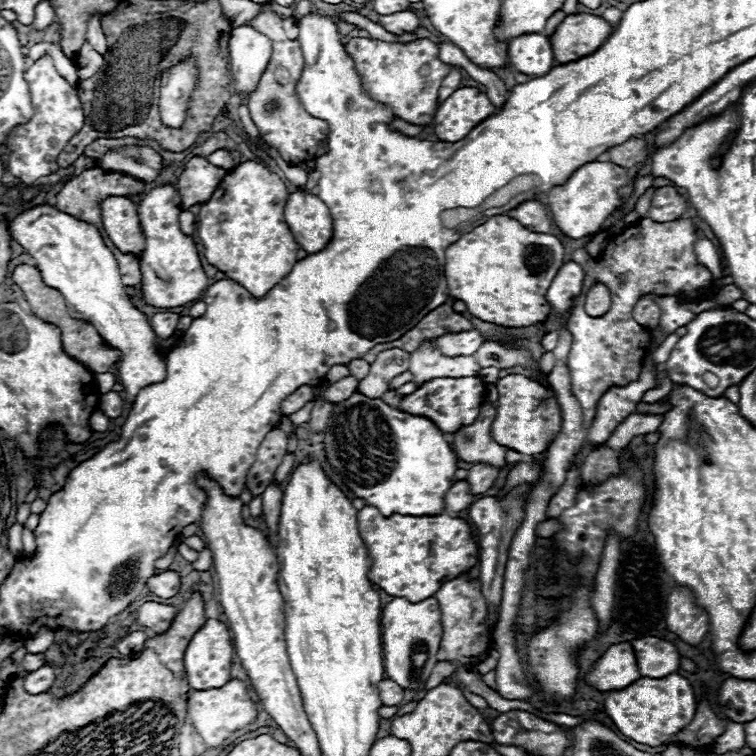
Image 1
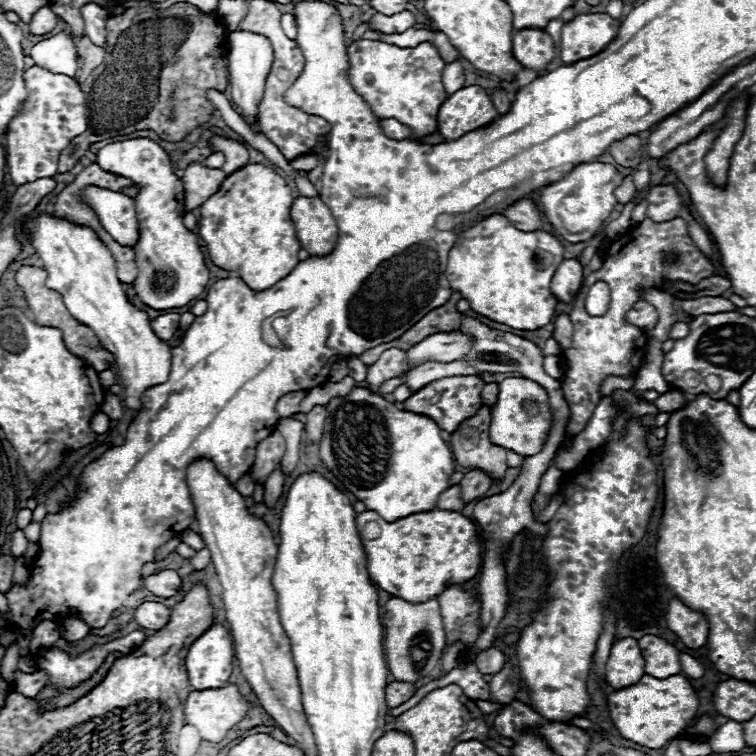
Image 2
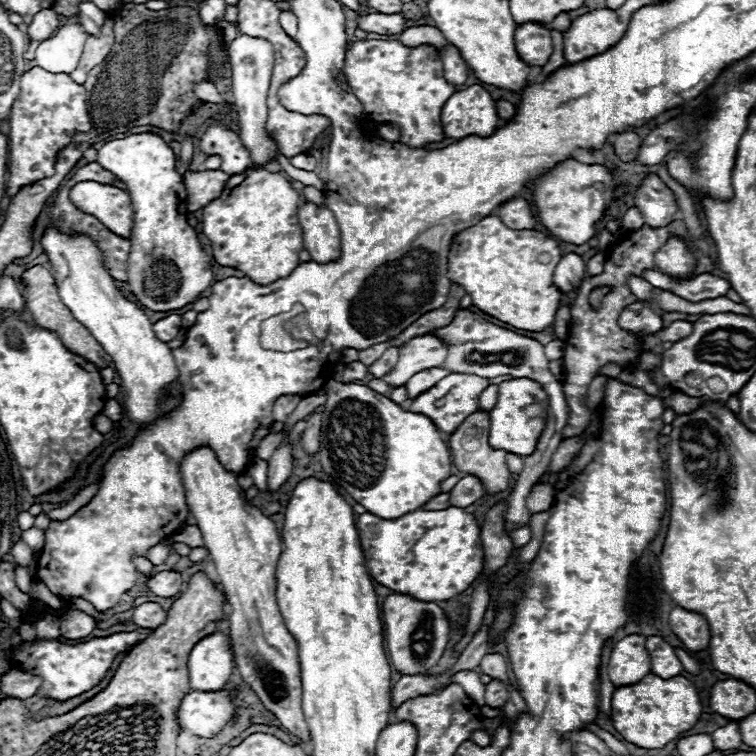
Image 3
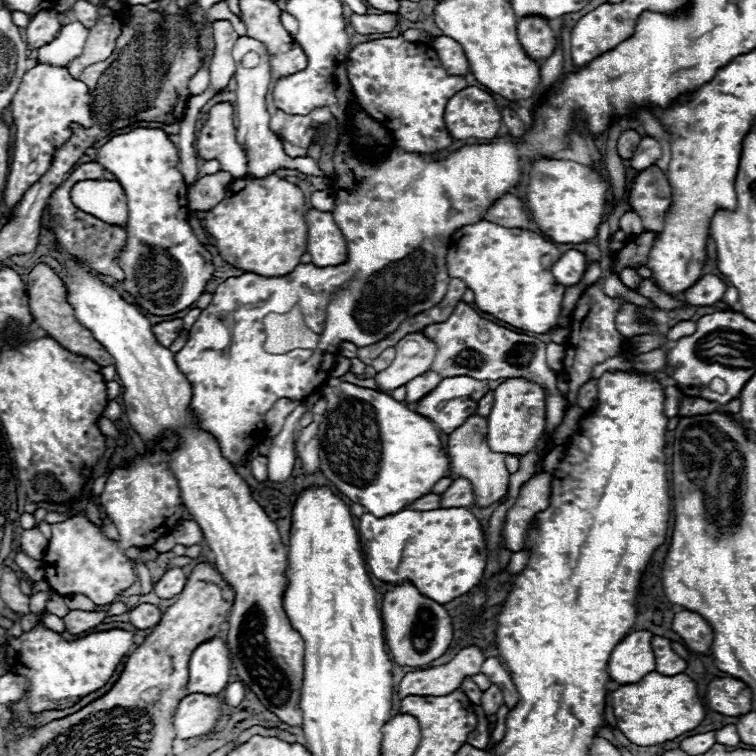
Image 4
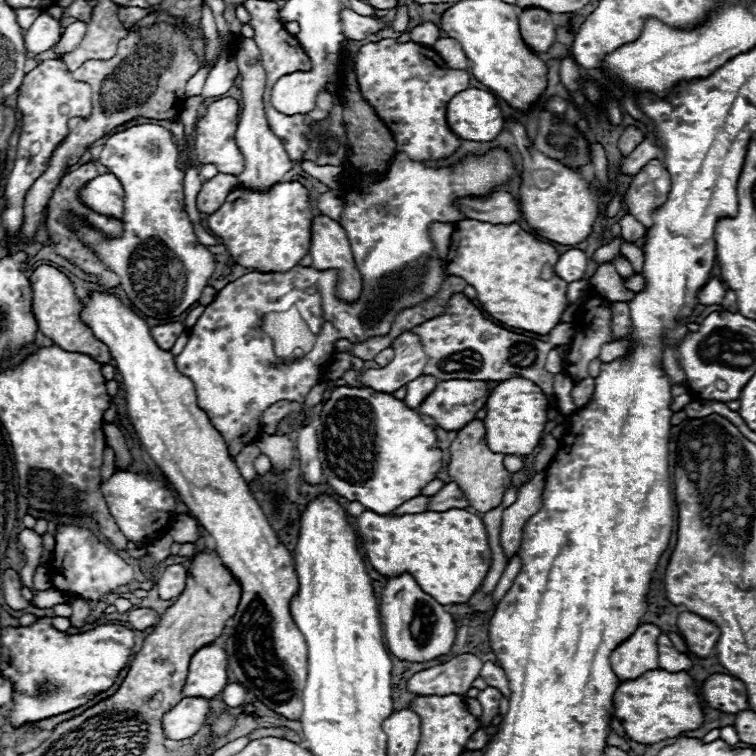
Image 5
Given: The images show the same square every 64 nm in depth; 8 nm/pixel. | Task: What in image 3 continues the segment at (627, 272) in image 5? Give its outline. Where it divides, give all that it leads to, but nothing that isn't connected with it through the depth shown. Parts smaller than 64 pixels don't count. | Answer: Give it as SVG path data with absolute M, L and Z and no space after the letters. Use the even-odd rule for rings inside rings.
M630 276L628 278L628 288L632 290L632 294L640 300L650 300L650 290L652 290L652 284L648 284L644 278L640 276Z

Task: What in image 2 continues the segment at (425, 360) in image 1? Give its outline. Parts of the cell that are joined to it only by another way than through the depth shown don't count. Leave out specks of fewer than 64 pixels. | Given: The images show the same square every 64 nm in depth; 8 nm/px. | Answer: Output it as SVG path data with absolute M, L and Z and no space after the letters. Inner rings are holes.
M448 362L448 364L420 364L416 366L408 378L406 384L412 392L418 392L420 388L424 388L426 384L446 378L446 376L460 376L460 374L478 374L474 368L468 368L464 362Z

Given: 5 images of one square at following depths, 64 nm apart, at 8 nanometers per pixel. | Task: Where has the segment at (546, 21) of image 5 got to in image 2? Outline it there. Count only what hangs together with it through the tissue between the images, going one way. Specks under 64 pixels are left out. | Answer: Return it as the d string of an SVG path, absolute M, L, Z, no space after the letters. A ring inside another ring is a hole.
M524 28L512 36L514 58L530 70L544 70L556 56L554 42L546 30Z

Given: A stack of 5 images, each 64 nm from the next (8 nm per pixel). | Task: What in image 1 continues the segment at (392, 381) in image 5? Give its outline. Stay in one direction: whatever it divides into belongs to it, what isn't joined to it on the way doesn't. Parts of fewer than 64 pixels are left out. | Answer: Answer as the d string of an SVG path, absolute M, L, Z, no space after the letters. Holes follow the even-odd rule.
M468 330L468 332L438 336L438 338L434 338L434 342L444 356L450 356L450 358L470 356L482 344L482 334L478 330Z

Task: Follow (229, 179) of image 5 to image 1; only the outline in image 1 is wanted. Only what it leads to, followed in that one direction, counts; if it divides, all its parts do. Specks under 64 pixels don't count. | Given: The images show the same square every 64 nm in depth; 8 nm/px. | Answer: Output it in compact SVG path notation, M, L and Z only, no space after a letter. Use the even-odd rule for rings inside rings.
M200 156L192 158L186 164L182 176L178 178L178 190L182 194L182 208L188 210L190 206L206 202L226 174L228 172L224 168L216 168Z

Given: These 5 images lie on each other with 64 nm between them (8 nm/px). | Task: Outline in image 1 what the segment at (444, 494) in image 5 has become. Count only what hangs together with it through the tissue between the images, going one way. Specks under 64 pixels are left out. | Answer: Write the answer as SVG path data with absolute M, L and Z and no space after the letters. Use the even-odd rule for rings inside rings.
M476 464L476 466L470 468L466 482L470 484L470 492L472 494L482 494L488 488L492 488L492 484L494 484L496 478L498 478L496 468L486 466L486 464Z

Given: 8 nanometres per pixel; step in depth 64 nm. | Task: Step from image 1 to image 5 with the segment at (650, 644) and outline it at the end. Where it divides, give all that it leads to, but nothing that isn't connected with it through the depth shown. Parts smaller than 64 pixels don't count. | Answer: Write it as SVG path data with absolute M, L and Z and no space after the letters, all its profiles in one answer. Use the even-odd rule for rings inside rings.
M662 634L658 638L658 666L666 672L682 672L682 670L686 672L692 668L692 660L686 654L678 652L672 646L670 638L666 634Z

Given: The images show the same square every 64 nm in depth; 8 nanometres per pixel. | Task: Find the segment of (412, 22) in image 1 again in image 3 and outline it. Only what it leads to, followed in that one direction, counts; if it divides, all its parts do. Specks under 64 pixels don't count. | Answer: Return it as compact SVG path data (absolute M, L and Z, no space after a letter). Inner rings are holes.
M372 14L372 16L358 16L358 28L364 32L376 34L398 34L404 30L406 18L402 14Z

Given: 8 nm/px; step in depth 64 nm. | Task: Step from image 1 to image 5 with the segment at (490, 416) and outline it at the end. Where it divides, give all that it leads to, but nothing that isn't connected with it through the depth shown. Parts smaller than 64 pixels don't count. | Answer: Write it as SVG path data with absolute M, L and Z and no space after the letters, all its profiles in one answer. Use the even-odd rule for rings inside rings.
M472 420L462 430L458 430L458 438L450 444L450 464L448 464L448 474L452 482L460 486L460 490L468 500L468 506L472 506L478 512L498 508L502 504L504 492L510 486L510 472L504 468L504 454L496 454L488 448L484 432L486 428L482 420Z

